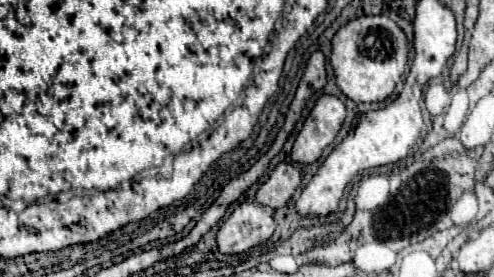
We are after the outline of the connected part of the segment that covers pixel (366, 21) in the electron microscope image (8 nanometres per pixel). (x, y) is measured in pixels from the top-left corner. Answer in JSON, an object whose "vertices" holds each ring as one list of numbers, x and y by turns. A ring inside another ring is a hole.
{"vertices":[[363,16,339,28,333,36,331,66,337,86,353,102,383,102,389,98,403,76,409,58,405,32,387,16]]}

